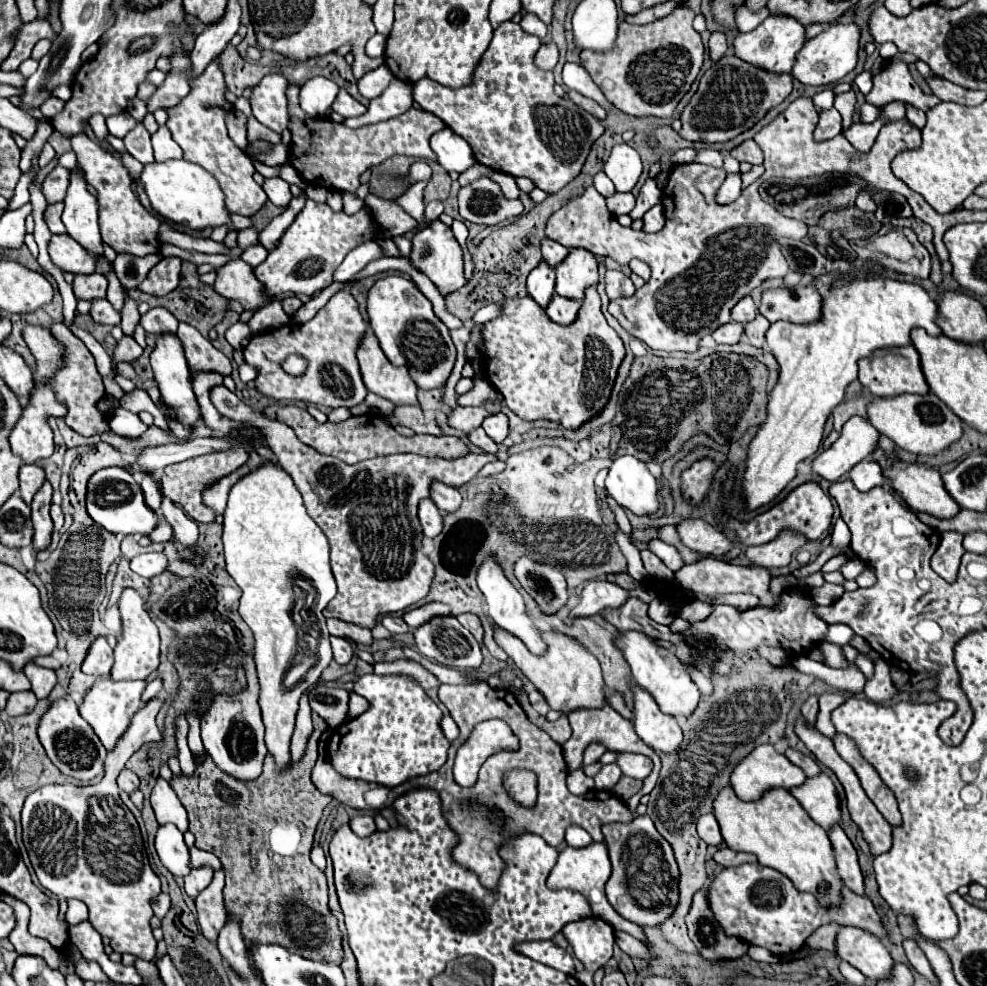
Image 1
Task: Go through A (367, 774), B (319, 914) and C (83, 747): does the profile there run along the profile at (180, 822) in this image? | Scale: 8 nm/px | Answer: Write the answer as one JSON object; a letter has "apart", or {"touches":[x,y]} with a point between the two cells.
{"A":"apart","B":{"touches":[181,804]},"C":"apart"}

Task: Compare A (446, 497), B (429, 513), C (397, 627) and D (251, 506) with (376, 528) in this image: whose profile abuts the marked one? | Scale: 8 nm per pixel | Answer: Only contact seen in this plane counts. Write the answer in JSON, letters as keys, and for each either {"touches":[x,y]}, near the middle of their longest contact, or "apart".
{"A":{"touches":[443,483]},"B":{"touches":[418,517]},"C":{"touches":[387,614]},"D":{"touches":[321,531]}}

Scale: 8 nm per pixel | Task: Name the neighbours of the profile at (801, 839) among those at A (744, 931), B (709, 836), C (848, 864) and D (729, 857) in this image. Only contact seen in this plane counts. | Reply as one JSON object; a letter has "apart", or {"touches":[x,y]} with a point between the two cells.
{"A":{"touches":[794,885]},"B":{"touches":[719,826]},"C":{"touches":[835,860]},"D":{"touches":[743,852]}}

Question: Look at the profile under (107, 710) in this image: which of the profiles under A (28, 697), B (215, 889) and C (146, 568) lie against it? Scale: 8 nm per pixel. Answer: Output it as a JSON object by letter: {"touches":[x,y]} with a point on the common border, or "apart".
{"A":"apart","B":"apart","C":"apart"}

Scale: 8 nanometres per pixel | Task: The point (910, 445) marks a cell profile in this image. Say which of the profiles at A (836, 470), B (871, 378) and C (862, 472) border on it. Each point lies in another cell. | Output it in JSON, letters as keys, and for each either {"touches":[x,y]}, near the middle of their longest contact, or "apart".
{"A":{"touches":[873,424]},"B":{"touches":[901,394]},"C":"apart"}

